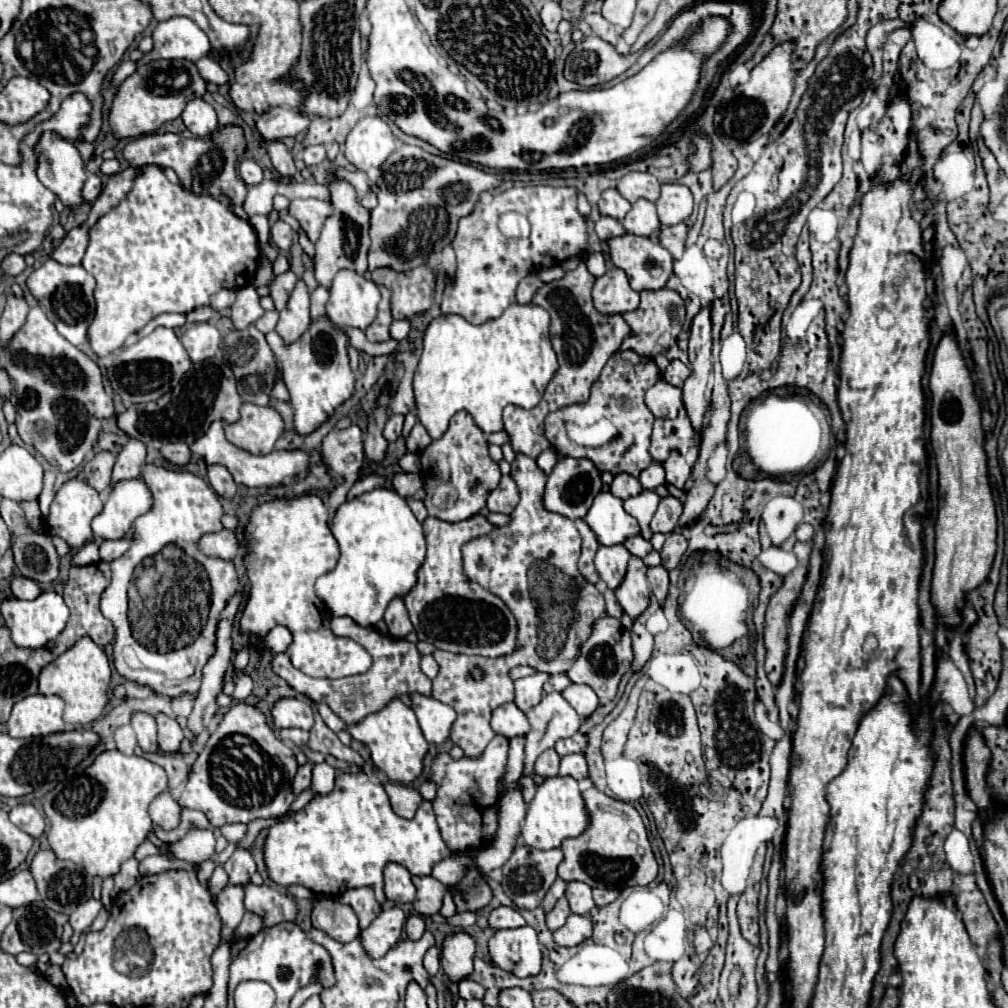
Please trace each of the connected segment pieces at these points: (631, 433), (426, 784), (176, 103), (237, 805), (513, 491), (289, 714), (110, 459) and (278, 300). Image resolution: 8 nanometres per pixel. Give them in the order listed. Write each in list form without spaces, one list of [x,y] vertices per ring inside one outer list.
[[[617,351],[591,387],[591,397],[585,403],[557,409],[545,419],[545,437],[565,457],[589,459],[599,471],[629,473],[639,477],[653,459],[647,453],[655,417],[647,409],[643,397],[649,387],[661,381],[661,369],[653,359],[633,351]]]
[[[423,781],[423,783],[419,785],[419,793],[423,795],[423,799],[425,799],[425,801],[433,803],[433,801],[435,801],[435,797],[437,797],[437,785],[435,785],[435,783],[431,783],[431,781]]]
[[[153,61],[139,67],[131,77],[119,85],[113,101],[109,123],[119,139],[143,137],[155,133],[165,123],[177,119],[189,101],[207,93],[205,81],[191,61]]]
[[[235,703],[223,715],[199,753],[195,771],[187,779],[177,803],[181,807],[203,811],[215,827],[227,823],[249,823],[257,817],[279,817],[285,815],[295,801],[295,771],[295,753],[275,735],[267,723],[265,711],[255,705]]]
[[[503,475],[499,487],[489,495],[487,507],[493,513],[511,513],[519,503],[519,489],[511,475]]]
[[[279,699],[273,709],[273,723],[277,729],[305,729],[309,731],[313,727],[313,709],[309,703],[299,699]]]
[[[109,451],[97,453],[91,461],[85,463],[83,473],[85,473],[85,483],[93,487],[97,493],[107,493],[111,487],[111,471],[113,471],[115,455]]]
[[[291,271],[275,277],[273,287],[271,287],[271,297],[273,297],[273,301],[275,301],[275,309],[277,309],[277,311],[281,311],[281,309],[285,307],[285,303],[289,301],[289,295],[293,293],[295,283],[297,283],[297,275],[291,273]]]

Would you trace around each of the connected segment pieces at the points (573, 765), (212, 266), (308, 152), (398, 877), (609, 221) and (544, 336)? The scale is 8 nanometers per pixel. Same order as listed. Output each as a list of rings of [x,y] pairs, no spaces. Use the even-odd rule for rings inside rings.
[[[581,753],[561,757],[561,769],[559,769],[559,775],[563,775],[563,777],[565,777],[565,775],[571,775],[571,777],[575,777],[577,781],[589,777],[589,769],[587,769],[585,757],[583,757]]]
[[[147,165],[145,173],[135,179],[133,191],[113,211],[103,215],[91,231],[83,267],[97,281],[95,285],[95,317],[89,325],[89,347],[97,357],[105,357],[123,347],[127,337],[141,331],[153,317],[161,313],[189,313],[199,305],[207,305],[219,289],[237,289],[253,281],[259,243],[249,221],[237,217],[227,205],[213,197],[195,197],[171,183],[157,165]]]
[[[325,145],[305,147],[305,149],[303,149],[303,161],[305,161],[307,167],[311,167],[311,165],[319,165],[321,161],[325,161]]]
[[[397,863],[385,867],[385,895],[393,903],[413,903],[417,889],[411,881],[411,873]]]
[[[601,217],[595,223],[595,231],[597,231],[599,239],[603,239],[603,241],[605,239],[611,239],[611,237],[619,237],[619,235],[625,233],[623,225],[617,219],[613,219],[613,217]]]
[[[513,303],[505,309],[501,317],[491,319],[483,325],[473,325],[459,315],[441,315],[439,319],[433,319],[425,331],[423,353],[413,375],[417,417],[433,439],[439,439],[447,431],[449,419],[461,409],[469,411],[475,423],[485,433],[501,431],[503,409],[509,403],[523,409],[533,409],[541,401],[543,391],[557,369],[557,355],[549,341],[549,313],[543,307]]]

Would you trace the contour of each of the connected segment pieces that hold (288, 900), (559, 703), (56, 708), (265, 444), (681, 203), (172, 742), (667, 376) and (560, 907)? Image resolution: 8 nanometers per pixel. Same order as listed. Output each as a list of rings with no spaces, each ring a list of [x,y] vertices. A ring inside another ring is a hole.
[[[245,885],[245,909],[259,915],[265,927],[273,927],[281,921],[295,921],[297,903],[291,895],[283,895],[269,885]]]
[[[547,693],[543,695],[541,703],[527,713],[527,719],[531,731],[525,735],[527,743],[523,775],[533,777],[535,759],[543,751],[555,747],[559,739],[573,737],[579,731],[583,717],[561,697],[561,693]]]
[[[29,695],[13,705],[7,721],[9,735],[13,737],[37,737],[57,731],[65,731],[63,699],[57,695]]]
[[[243,403],[241,419],[225,425],[227,441],[251,455],[267,455],[283,433],[283,419],[273,407]]]
[[[669,183],[661,187],[661,197],[655,201],[659,221],[663,227],[681,223],[693,213],[693,193],[681,183]]]
[[[157,715],[155,717],[157,721],[157,739],[159,739],[159,747],[161,751],[167,751],[167,753],[177,753],[179,751],[179,745],[183,741],[183,729],[179,727],[179,723],[167,715]]]
[[[671,361],[669,367],[663,371],[663,379],[669,383],[669,385],[675,385],[675,387],[683,387],[685,379],[691,375],[691,369],[681,363],[681,361]]]
[[[561,897],[561,899],[557,901],[557,905],[553,907],[553,911],[551,911],[551,913],[547,913],[547,927],[549,927],[551,931],[555,931],[555,929],[563,927],[569,915],[571,915],[569,901],[567,901],[565,897]]]

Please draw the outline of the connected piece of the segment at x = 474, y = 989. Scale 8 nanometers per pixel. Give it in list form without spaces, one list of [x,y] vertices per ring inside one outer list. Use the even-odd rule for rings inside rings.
[[[463,979],[463,981],[459,983],[459,995],[461,995],[463,999],[483,999],[485,989],[483,989],[479,983],[471,981],[471,979]]]

